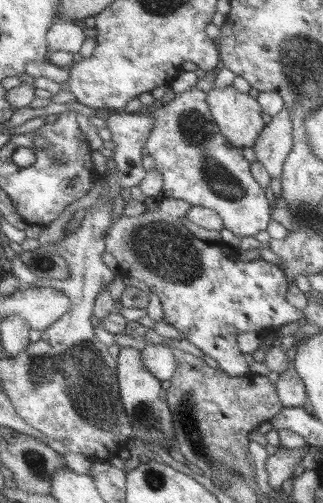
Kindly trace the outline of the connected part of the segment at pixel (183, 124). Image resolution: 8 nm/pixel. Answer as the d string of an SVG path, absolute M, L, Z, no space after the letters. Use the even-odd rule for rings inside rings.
M194 86L187 92L176 94L168 104L158 104L143 111L154 120L145 147L162 173L161 193L164 197L213 210L222 219L224 228L239 238L256 236L266 230L272 207L264 195L265 189L252 176L250 163L242 155L242 150L229 144L219 131L209 112L206 96Z

